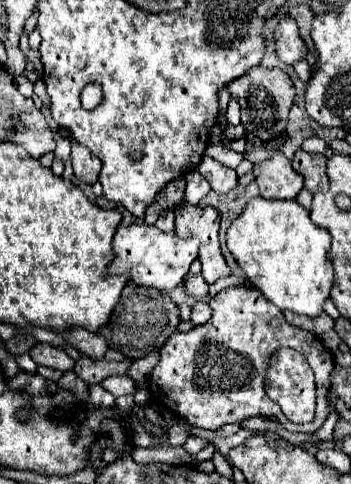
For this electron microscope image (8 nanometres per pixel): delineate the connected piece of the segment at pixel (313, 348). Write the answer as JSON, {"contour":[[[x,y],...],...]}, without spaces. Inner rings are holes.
{"contour":[[[230,286],[222,292],[218,292],[216,296],[212,296],[208,300],[208,306],[212,308],[212,318],[206,324],[194,326],[190,332],[176,332],[176,336],[172,336],[172,340],[168,340],[168,344],[164,344],[160,362],[156,364],[156,368],[152,370],[150,380],[148,380],[148,388],[154,394],[154,398],[160,400],[170,412],[176,412],[182,418],[186,418],[192,426],[206,428],[206,430],[218,430],[224,424],[242,422],[250,416],[266,416],[266,418],[276,418],[290,432],[316,432],[322,426],[322,422],[326,420],[326,416],[330,414],[326,396],[328,396],[328,388],[330,388],[330,372],[334,370],[332,354],[328,348],[324,348],[322,340],[314,332],[290,326],[284,320],[284,314],[270,300],[266,300],[266,296],[258,288],[252,288],[252,286]],[[280,348],[294,348],[294,350],[302,352],[306,356],[310,368],[314,368],[316,388],[318,388],[316,390],[318,404],[316,404],[316,416],[310,424],[292,424],[280,412],[280,406],[276,406],[274,400],[268,400],[268,396],[266,396],[264,376],[266,376],[270,358]]]}

